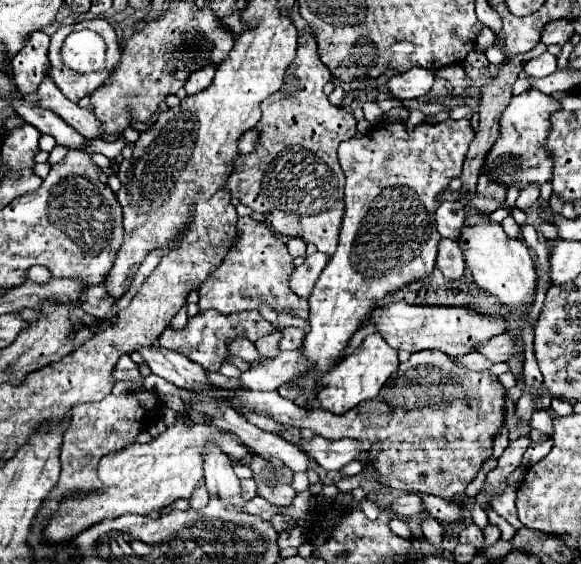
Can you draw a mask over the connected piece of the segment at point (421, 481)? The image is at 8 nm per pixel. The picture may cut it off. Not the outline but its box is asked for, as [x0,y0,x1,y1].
[224,351,504,501]

